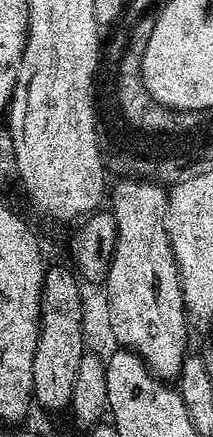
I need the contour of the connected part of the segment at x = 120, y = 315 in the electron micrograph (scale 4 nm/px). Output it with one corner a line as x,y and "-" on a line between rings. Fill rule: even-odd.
125,180
117,185
113,212
119,234
105,282
107,321
116,346
136,353
156,377
175,379
189,353
189,322
183,308
179,268
167,234
168,190
163,185
156,189
151,185
129,185

